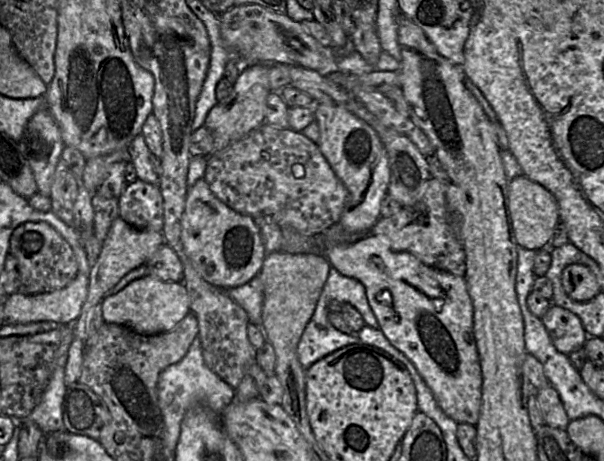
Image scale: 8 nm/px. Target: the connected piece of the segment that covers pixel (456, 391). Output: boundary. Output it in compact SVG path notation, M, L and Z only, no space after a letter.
M371 233L351 244L329 245L323 255L341 275L364 285L379 329L414 364L441 410L458 424L476 426L482 404L482 371L465 276L429 267L408 252L394 251L386 238Z

